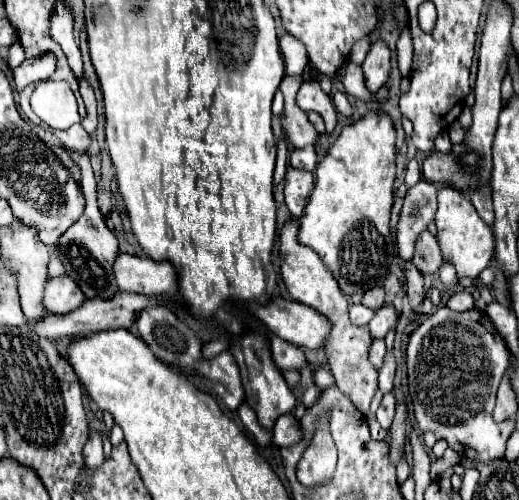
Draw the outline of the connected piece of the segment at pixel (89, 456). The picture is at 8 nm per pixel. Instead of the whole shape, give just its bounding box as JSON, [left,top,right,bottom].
[83,426,103,466]

